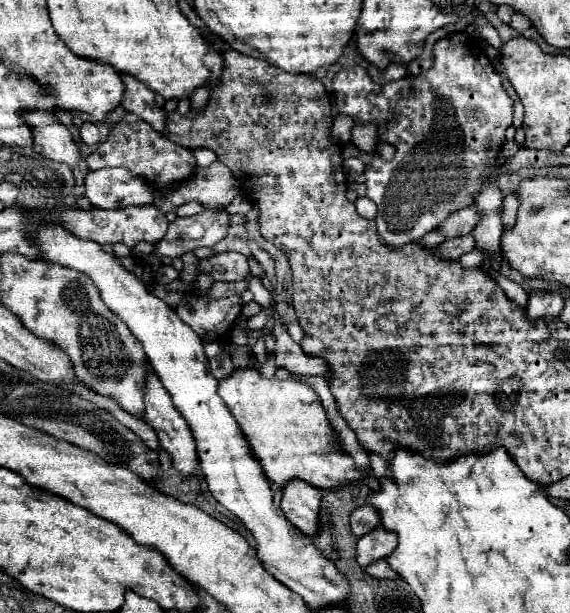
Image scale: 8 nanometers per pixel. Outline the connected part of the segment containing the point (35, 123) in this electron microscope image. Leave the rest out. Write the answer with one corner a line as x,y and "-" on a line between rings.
23,111
21,115
33,131
33,149
39,155
71,167
81,161
79,147
63,123
43,123
43,111

